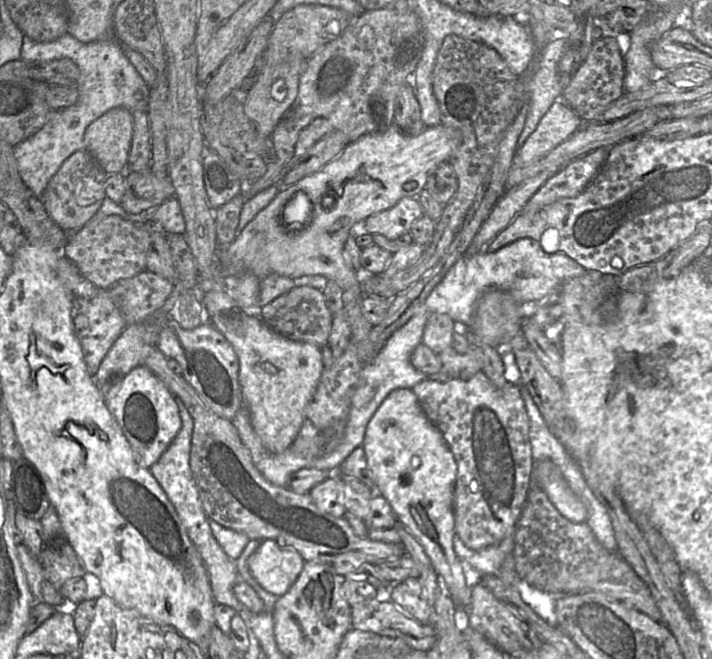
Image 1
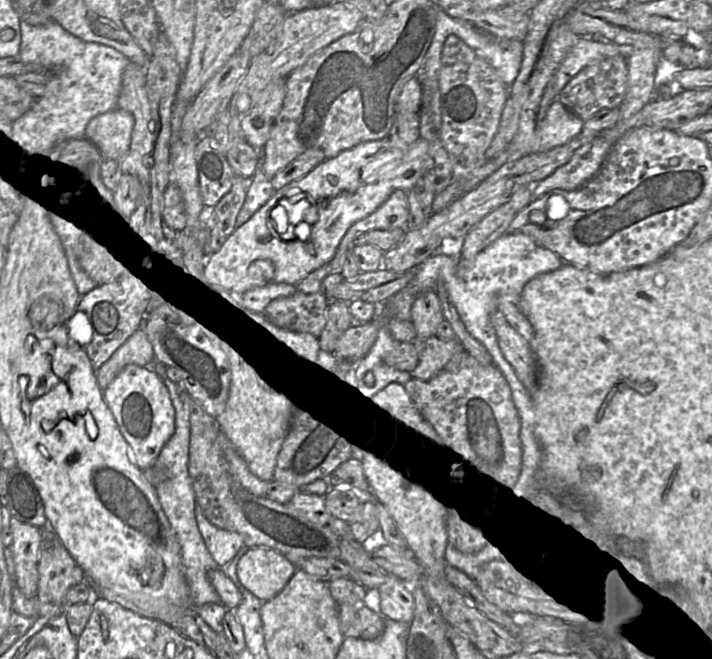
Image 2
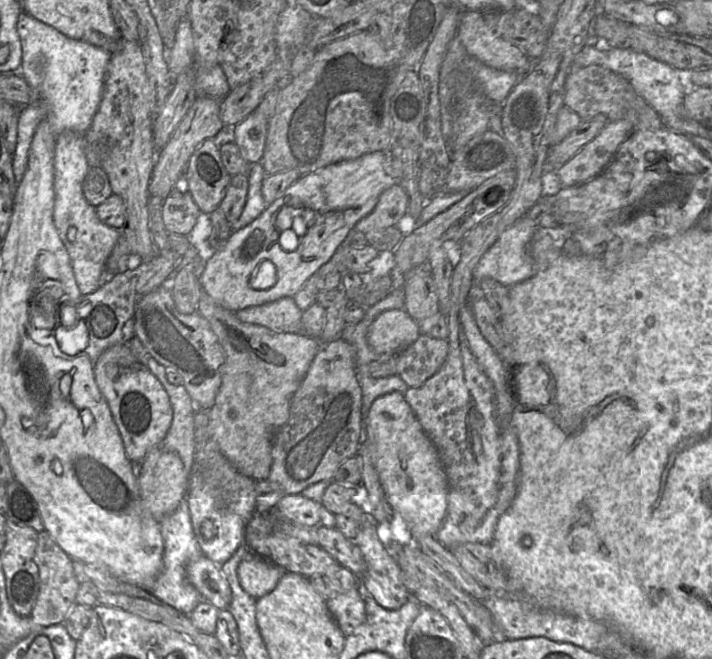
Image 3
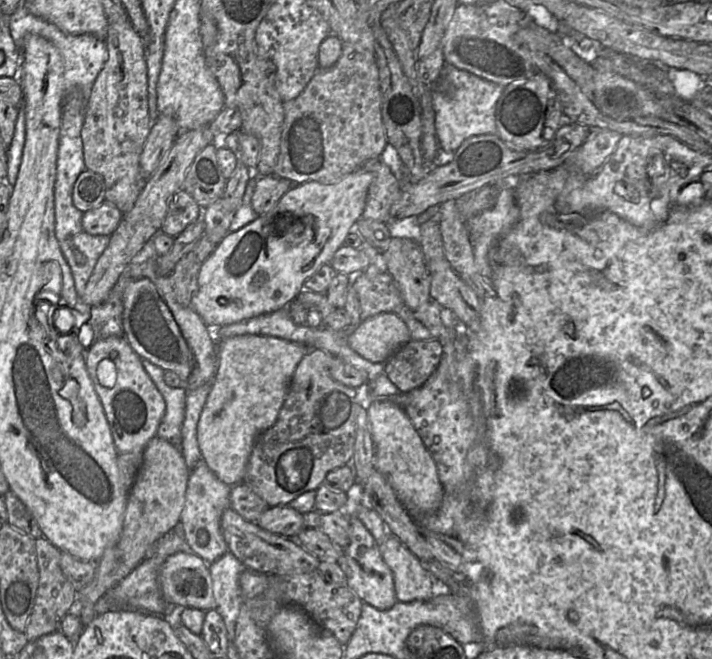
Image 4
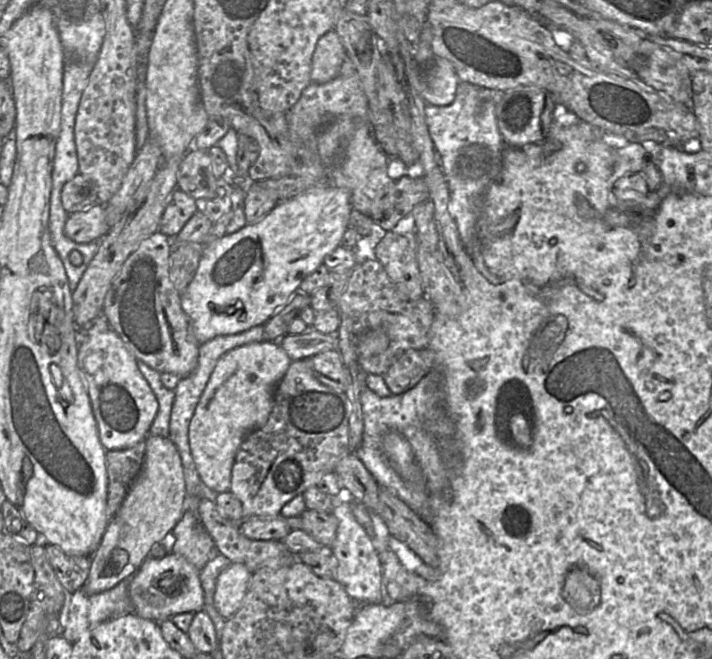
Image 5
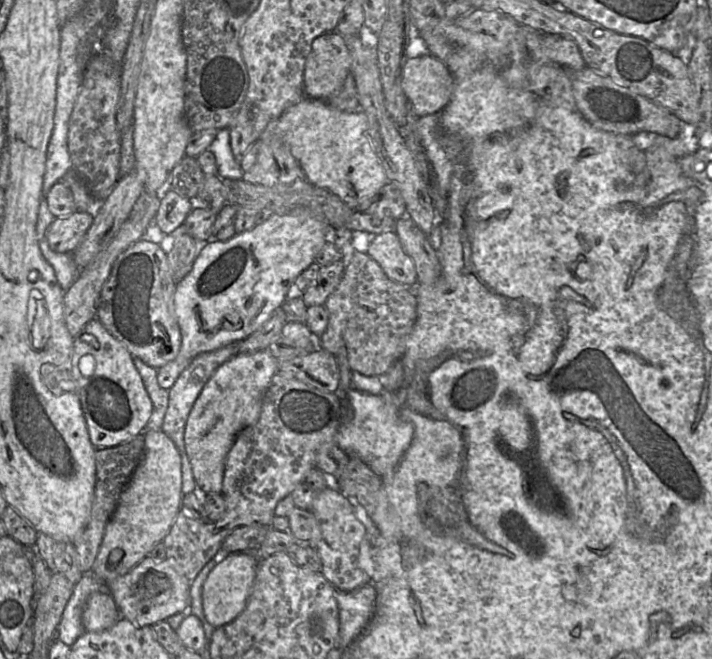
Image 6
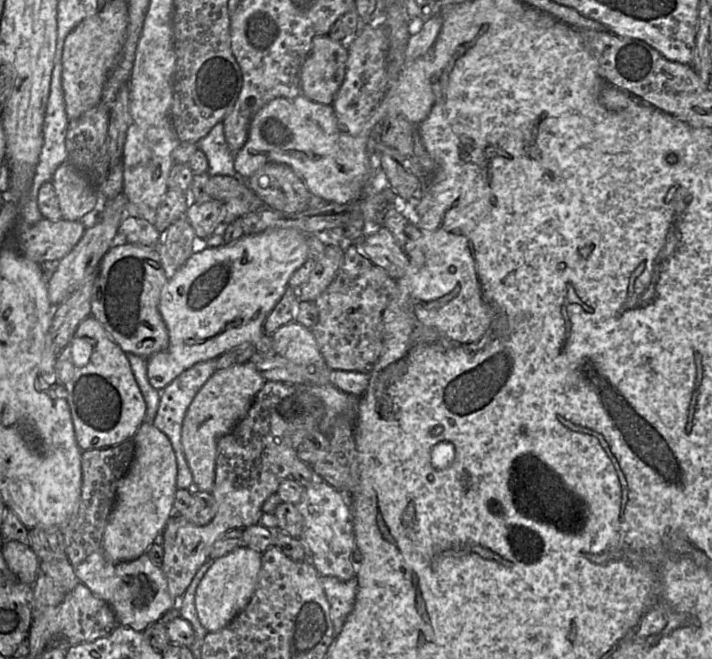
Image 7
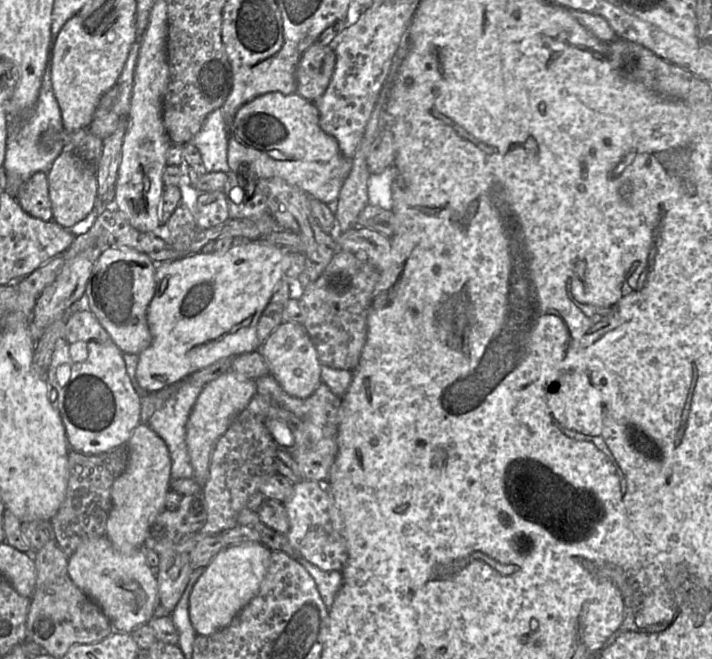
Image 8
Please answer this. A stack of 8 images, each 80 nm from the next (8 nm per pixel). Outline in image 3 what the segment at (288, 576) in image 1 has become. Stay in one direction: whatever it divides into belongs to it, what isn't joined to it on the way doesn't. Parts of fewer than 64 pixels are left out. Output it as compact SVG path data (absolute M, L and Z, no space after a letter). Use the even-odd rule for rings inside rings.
M251 552L240 562L237 570L240 586L254 599L274 590L285 573L282 567Z

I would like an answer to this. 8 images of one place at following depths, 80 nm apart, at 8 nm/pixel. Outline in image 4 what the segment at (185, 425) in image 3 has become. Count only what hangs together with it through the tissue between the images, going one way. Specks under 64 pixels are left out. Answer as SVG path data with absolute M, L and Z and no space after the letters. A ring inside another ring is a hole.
M143 359L142 365L162 394L166 409L159 424L157 436L180 449L182 442L181 428L185 417L186 390L182 387L170 387L164 379L164 370L150 361Z

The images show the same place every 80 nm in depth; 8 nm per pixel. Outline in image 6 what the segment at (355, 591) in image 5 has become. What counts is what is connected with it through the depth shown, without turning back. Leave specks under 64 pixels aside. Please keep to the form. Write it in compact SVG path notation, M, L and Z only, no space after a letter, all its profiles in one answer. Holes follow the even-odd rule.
M331 485L321 491L317 491L317 496L312 504L311 511L318 519L321 527L321 538L317 543L311 543L315 546L321 561L322 575L338 590L354 591L366 584L371 583L370 575L359 566L359 554L361 545L367 541L367 532L365 525L357 518L355 514L355 503L347 496L342 494L336 487Z

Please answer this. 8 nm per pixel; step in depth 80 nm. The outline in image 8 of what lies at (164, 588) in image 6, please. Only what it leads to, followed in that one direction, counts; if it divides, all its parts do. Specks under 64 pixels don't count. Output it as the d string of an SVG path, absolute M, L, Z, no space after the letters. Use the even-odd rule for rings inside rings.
M102 536L80 545L68 557L67 571L73 583L100 606L115 631L130 633L154 616L159 604L158 583L155 571L147 563L145 550L126 555Z

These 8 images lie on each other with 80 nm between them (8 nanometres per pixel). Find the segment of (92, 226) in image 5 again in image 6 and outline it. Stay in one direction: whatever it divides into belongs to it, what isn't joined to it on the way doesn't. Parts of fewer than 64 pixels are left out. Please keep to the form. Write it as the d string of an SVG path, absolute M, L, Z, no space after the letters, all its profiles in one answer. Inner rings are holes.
M77 211L69 216L56 218L45 233L50 248L58 253L72 253L93 221L94 217L89 212Z

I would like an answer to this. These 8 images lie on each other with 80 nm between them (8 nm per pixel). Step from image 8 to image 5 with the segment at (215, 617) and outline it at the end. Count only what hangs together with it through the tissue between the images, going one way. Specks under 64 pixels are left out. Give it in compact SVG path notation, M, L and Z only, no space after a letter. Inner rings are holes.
M231 563L217 578L214 606L219 614L229 619L240 607L252 577L245 565Z

